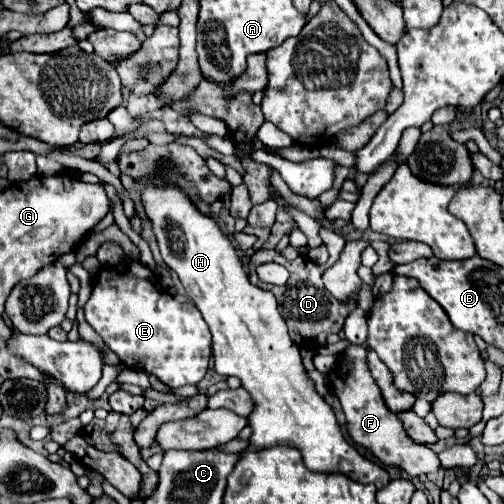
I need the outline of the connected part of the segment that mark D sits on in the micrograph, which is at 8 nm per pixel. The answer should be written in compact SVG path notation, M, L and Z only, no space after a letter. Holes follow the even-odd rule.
M333 234L329 262L327 262L327 264L317 264L317 266L315 266L313 260L307 260L307 256L299 256L299 258L295 258L293 262L289 262L289 260L285 260L279 252L275 252L275 250L257 250L257 252L251 256L251 260L249 260L249 280L251 280L251 284L255 284L255 286L259 286L259 288L265 288L265 290L271 290L271 292L275 294L275 298L277 298L277 302L279 302L279 312L281 312L281 316L285 318L285 322L287 322L287 326L289 326L289 334L291 334L291 338L293 338L299 346L321 346L321 344L325 344L325 342L323 342L325 336L329 336L329 334L339 334L341 328L343 328L343 324L345 324L345 318L357 308L359 292L353 292L349 300L341 302L341 300L337 300L335 296L331 296L331 294L325 290L323 282L321 282L323 270L329 268L329 266L333 266L333 264L339 260L339 254L341 254L343 246L345 246L345 240L343 240L341 236L337 236L337 234ZM263 262L283 264L283 266L289 270L289 274L291 274L289 280L287 280L287 284L285 284L285 286L273 286L273 284L263 284L263 282L259 282L259 278L257 278L257 274L255 274L255 266L259 266L259 264L263 264Z

